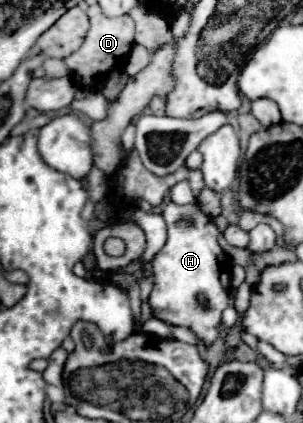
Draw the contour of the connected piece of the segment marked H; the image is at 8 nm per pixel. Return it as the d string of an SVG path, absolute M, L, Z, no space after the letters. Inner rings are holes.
M170 202L164 212L168 222L168 240L164 248L152 258L154 266L154 288L150 294L150 306L158 320L172 322L176 326L188 326L204 342L214 342L220 334L220 314L230 300L230 260L218 244L220 230L214 220L206 216L198 204L178 206ZM182 218L188 218L192 226L186 226ZM198 294L210 300L212 308L202 310Z

